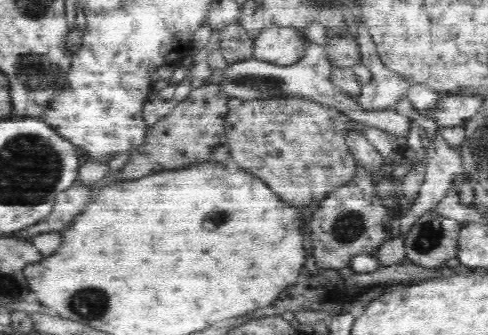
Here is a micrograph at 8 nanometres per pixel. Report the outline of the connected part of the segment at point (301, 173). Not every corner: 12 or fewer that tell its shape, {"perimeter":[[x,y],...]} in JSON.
{"perimeter":[[299,98],[242,102],[230,161],[285,201],[355,177],[363,124]]}

